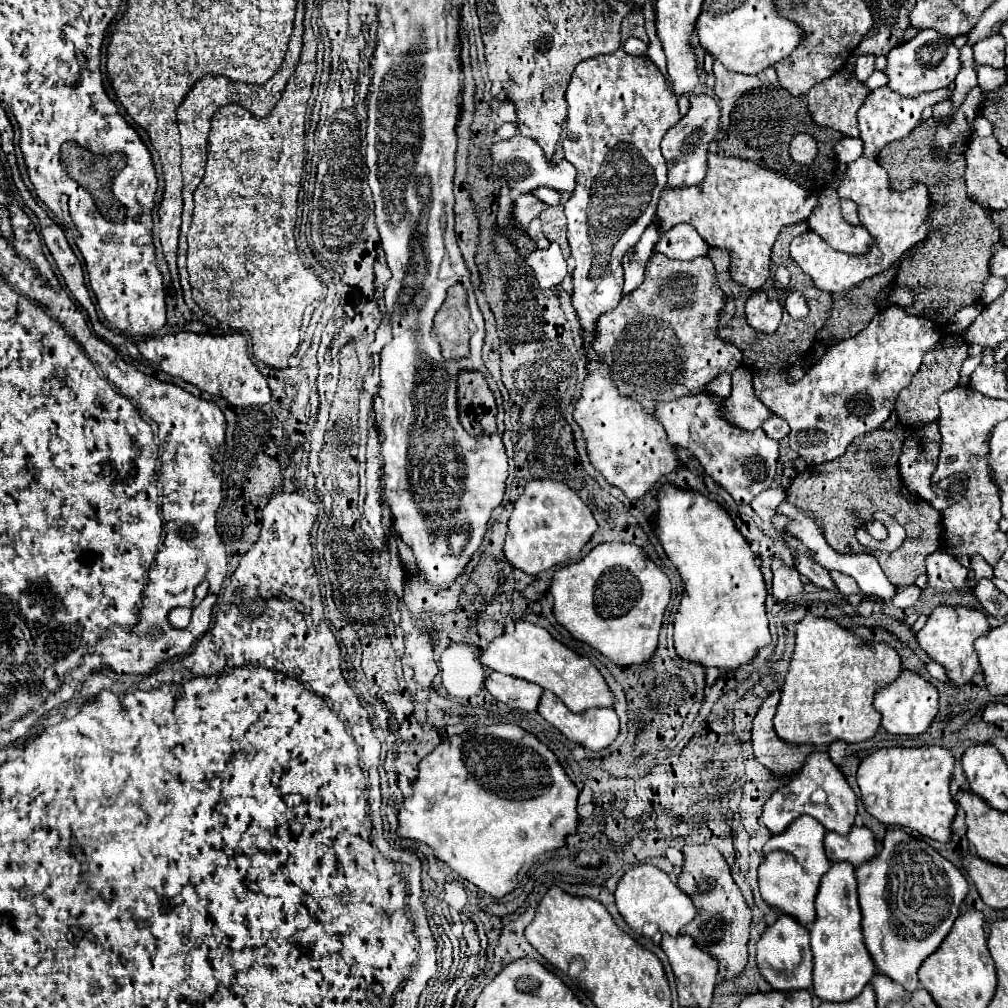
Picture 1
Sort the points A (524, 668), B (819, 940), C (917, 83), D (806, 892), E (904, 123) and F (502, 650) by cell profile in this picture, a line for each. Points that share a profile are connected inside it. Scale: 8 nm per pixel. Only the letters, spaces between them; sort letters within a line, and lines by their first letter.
A F
B
C
D
E

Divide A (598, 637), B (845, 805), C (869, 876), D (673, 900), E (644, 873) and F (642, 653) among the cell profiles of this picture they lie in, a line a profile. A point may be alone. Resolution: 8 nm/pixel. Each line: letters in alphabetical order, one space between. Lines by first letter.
A F
B
C
D E

